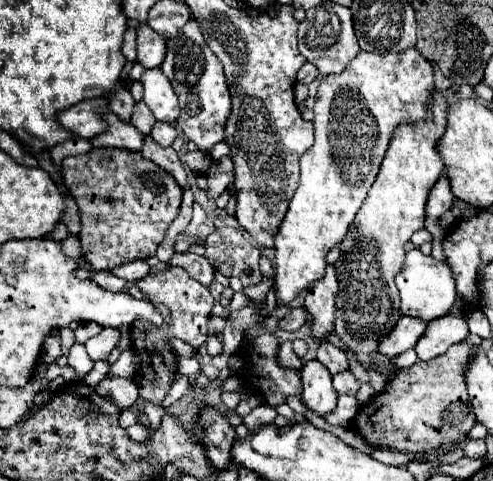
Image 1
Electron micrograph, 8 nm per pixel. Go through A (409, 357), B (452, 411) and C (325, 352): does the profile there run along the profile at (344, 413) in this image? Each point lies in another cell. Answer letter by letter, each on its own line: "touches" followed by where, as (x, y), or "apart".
A: apart
B: touches (355, 414)
C: apart

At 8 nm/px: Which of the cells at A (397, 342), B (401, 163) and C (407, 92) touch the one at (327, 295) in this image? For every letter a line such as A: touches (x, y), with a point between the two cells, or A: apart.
A: apart
B: touches (336, 296)
C: touches (320, 279)

